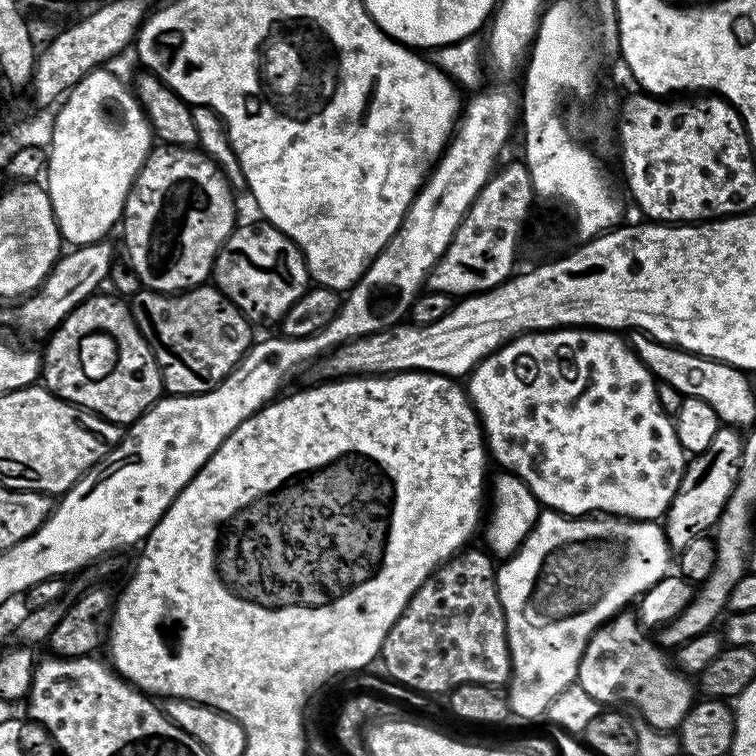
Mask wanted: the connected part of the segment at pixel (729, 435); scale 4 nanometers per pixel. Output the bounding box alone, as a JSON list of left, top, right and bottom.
[666,430,742,549]

